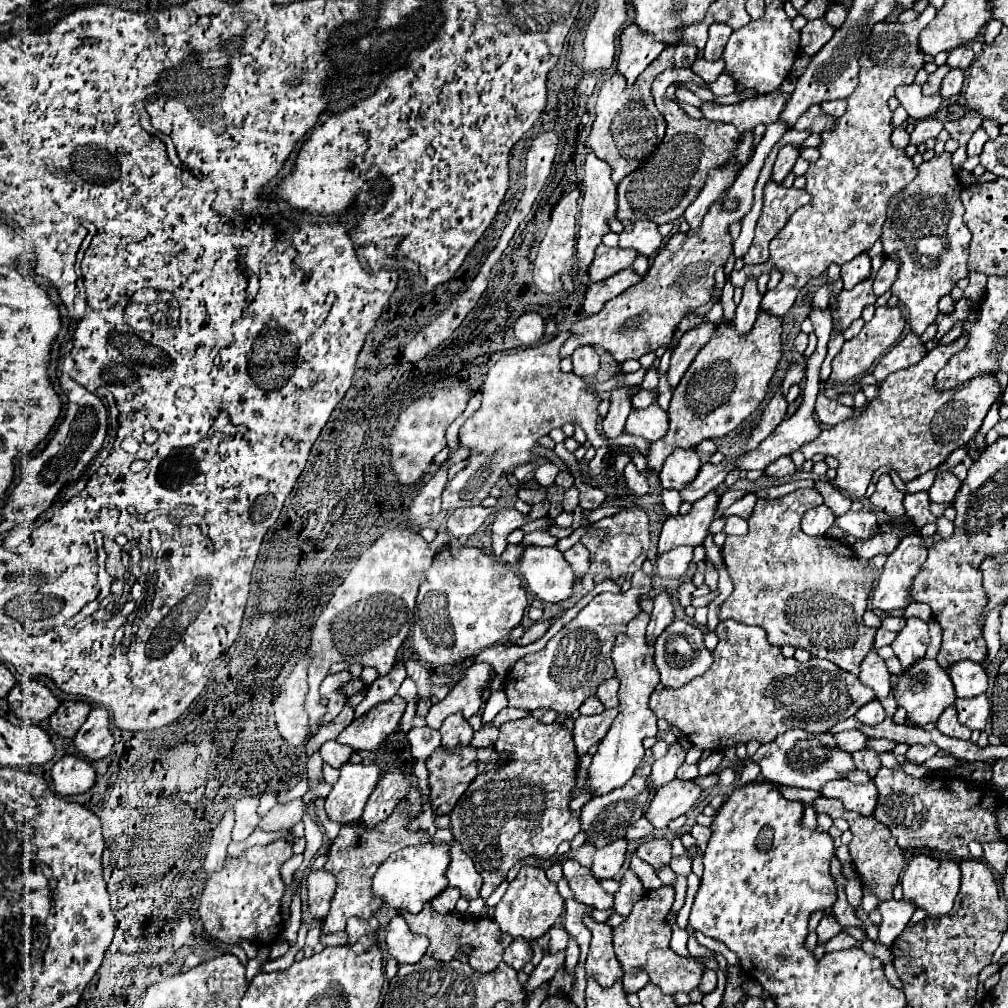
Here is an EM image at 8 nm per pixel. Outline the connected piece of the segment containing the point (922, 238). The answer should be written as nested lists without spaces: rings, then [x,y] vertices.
[[[944,152],[922,162],[918,176],[888,202],[888,216],[882,226],[882,244],[888,258],[902,262],[898,278],[890,292],[898,296],[908,310],[912,332],[922,334],[938,314],[938,300],[956,286],[960,278],[968,278],[970,230],[962,222],[964,206],[960,202],[962,182],[952,170],[952,154]]]

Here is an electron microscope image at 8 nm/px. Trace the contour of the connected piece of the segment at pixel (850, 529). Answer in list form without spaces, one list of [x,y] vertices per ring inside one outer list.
[[[860,510],[860,512],[846,512],[844,516],[836,518],[836,524],[846,532],[852,534],[854,538],[860,540],[868,540],[872,536],[876,536],[878,528],[876,528],[876,514],[868,512],[868,510]]]

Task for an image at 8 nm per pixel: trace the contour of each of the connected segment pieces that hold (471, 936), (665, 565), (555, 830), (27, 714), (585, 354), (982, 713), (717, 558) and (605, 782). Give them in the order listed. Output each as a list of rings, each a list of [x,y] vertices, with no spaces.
[[[426,904],[420,914],[410,914],[410,912],[404,912],[404,910],[400,910],[400,914],[408,922],[408,926],[412,928],[412,932],[424,934],[430,940],[428,956],[432,956],[432,958],[436,958],[440,962],[450,962],[456,956],[456,952],[460,950],[462,944],[472,946],[474,952],[468,956],[470,958],[468,964],[476,972],[480,972],[480,974],[492,972],[502,962],[502,954],[504,954],[504,950],[512,942],[512,936],[500,932],[496,920],[490,920],[490,918],[466,918],[466,916],[458,916],[458,914],[440,916],[430,904]]]
[[[672,548],[672,552],[664,552],[656,560],[656,572],[660,578],[680,578],[692,560],[694,548]]]
[[[532,716],[502,724],[494,748],[504,748],[504,752],[514,748],[514,752],[506,754],[508,760],[502,768],[478,774],[470,782],[466,792],[460,796],[454,810],[450,812],[454,840],[474,860],[476,870],[484,878],[480,890],[482,898],[488,898],[504,882],[508,870],[518,860],[526,856],[544,856],[544,860],[550,860],[556,854],[556,846],[560,842],[572,840],[580,832],[578,818],[568,810],[570,802],[568,794],[574,788],[576,766],[578,766],[578,754],[572,744],[572,724],[574,724],[572,718],[566,720],[566,726],[558,726],[558,724],[542,724]]]
[[[38,680],[18,682],[16,688],[10,692],[8,700],[14,702],[12,712],[16,714],[16,718],[30,724],[38,724],[50,718],[60,704],[54,694]]]
[[[592,346],[576,348],[576,352],[572,354],[572,362],[574,362],[574,374],[578,374],[582,378],[594,376],[598,372],[598,368],[600,368],[598,354],[594,352]]]
[[[978,694],[974,698],[958,698],[956,700],[956,710],[958,710],[958,720],[968,726],[970,730],[984,730],[988,724],[990,716],[990,702],[986,694]]]
[[[708,534],[703,544],[706,549],[706,559],[713,564],[716,570],[723,568],[724,561],[721,555],[721,548],[715,545],[713,535]]]
[[[646,612],[636,616],[636,620],[632,620],[628,624],[628,630],[616,638],[616,644],[612,648],[612,662],[616,668],[616,678],[620,680],[620,692],[618,692],[620,712],[618,712],[616,720],[612,722],[612,728],[606,734],[606,738],[600,742],[598,752],[594,754],[594,758],[588,766],[586,790],[592,794],[592,798],[608,794],[616,788],[622,788],[632,778],[634,770],[638,768],[638,764],[644,756],[642,740],[656,736],[656,732],[658,732],[656,716],[648,708],[648,696],[654,692],[654,688],[658,684],[656,666],[652,660],[648,660],[648,664],[644,664],[644,652],[648,652],[644,628],[648,626],[648,618],[650,618],[650,614],[646,614]]]

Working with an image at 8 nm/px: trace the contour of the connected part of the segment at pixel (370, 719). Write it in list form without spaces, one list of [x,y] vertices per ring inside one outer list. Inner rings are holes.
[[[400,696],[376,706],[360,720],[354,720],[346,730],[340,732],[336,742],[350,746],[352,750],[378,750],[380,744],[390,736],[404,714],[406,702]]]

